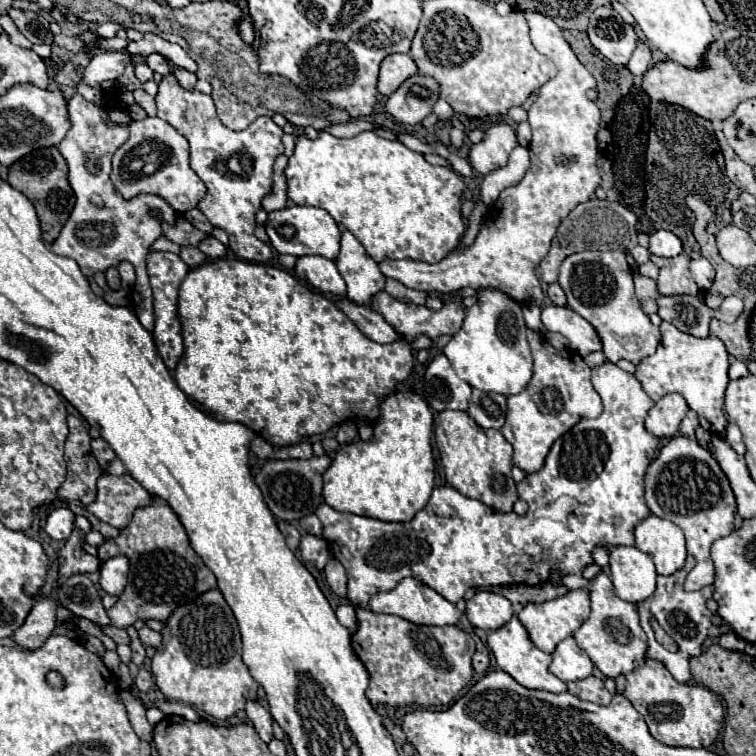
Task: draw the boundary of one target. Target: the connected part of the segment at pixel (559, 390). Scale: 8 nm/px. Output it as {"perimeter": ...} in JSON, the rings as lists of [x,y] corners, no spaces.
{"perimeter":[[[527,329],[527,341],[535,361],[533,377],[521,393],[507,397],[507,421],[501,433],[513,445],[513,463],[525,473],[535,473],[541,469],[553,441],[581,419],[599,417],[603,405],[589,381],[591,369],[579,355],[561,357],[561,351],[549,345],[543,333],[533,329]]]}

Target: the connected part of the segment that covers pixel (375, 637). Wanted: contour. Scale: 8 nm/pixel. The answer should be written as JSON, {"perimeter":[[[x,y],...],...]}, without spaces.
{"perimeter":[[[361,607],[357,609],[357,621],[359,627],[353,635],[353,647],[369,671],[367,697],[373,705],[445,705],[471,681],[475,641],[457,625],[425,627],[395,615],[373,613]]]}

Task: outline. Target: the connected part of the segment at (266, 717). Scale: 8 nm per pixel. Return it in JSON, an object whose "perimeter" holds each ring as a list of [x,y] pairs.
{"perimeter":[[[247,701],[245,713],[247,713],[249,721],[253,723],[253,727],[257,729],[259,737],[261,737],[265,743],[269,743],[271,737],[273,737],[273,733],[271,733],[271,723],[273,723],[271,713],[269,713],[265,707],[261,707],[257,701]]]}

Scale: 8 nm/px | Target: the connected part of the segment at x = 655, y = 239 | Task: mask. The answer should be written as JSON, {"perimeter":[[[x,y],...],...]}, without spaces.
{"perimeter":[[[659,229],[649,237],[649,253],[659,255],[659,257],[675,257],[683,251],[683,245],[677,235],[671,231]]]}

